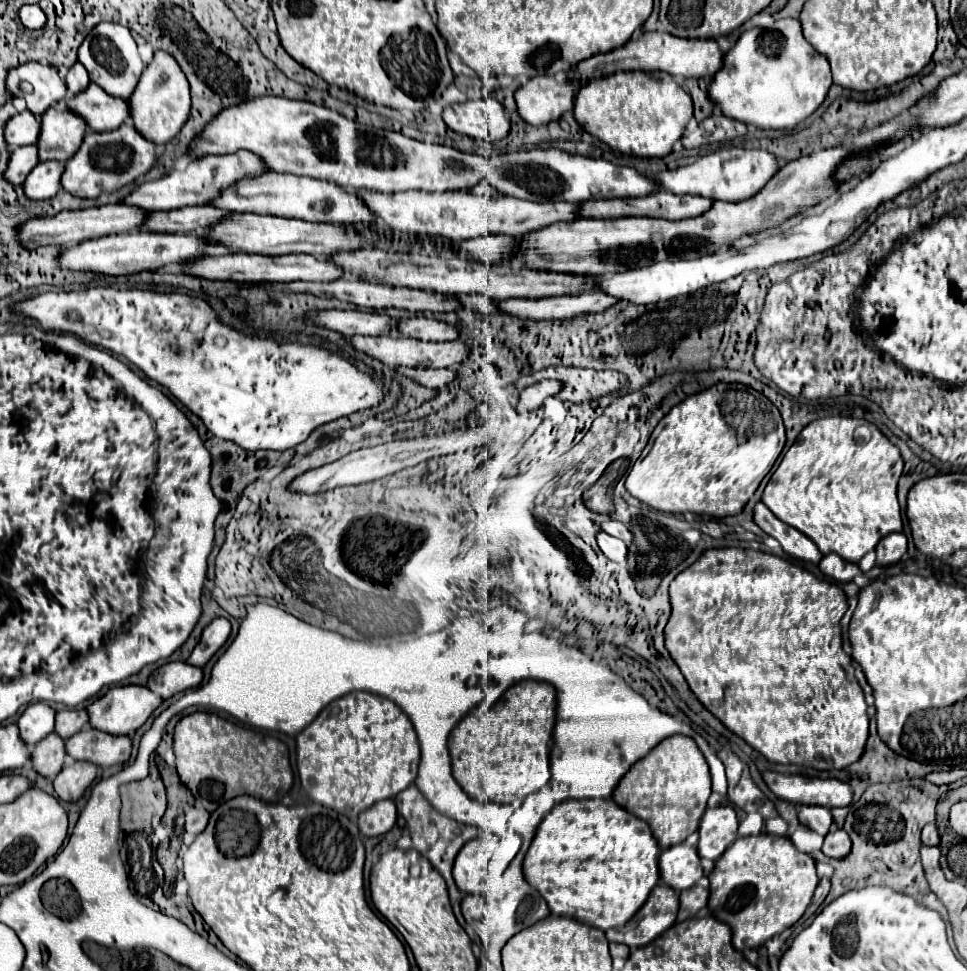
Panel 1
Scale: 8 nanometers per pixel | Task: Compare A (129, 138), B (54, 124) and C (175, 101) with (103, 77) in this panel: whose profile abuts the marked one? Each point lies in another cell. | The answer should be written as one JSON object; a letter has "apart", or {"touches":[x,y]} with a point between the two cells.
{"A":"apart","B":"apart","C":{"touches":[137,84]}}

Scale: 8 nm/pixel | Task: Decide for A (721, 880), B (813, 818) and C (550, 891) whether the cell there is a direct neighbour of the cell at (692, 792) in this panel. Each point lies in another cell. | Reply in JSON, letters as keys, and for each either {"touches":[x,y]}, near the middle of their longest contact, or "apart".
{"A":"apart","B":"apart","C":{"touches":[638,818]}}

